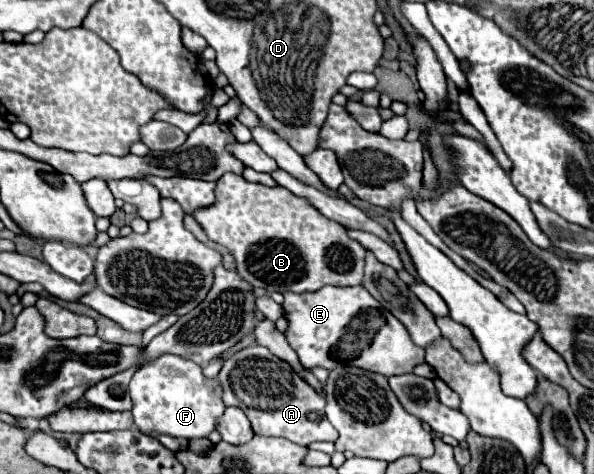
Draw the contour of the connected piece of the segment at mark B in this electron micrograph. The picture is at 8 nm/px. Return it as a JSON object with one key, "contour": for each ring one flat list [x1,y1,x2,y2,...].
{"contour":[[224,173,216,181,216,201,210,207,196,209,192,217,206,231,208,239,232,253,236,271,252,287,262,287,268,293,304,293,324,285,362,283,366,249,344,233,346,227,320,215,304,197,288,193,282,185,266,187,244,181,242,175]]}

